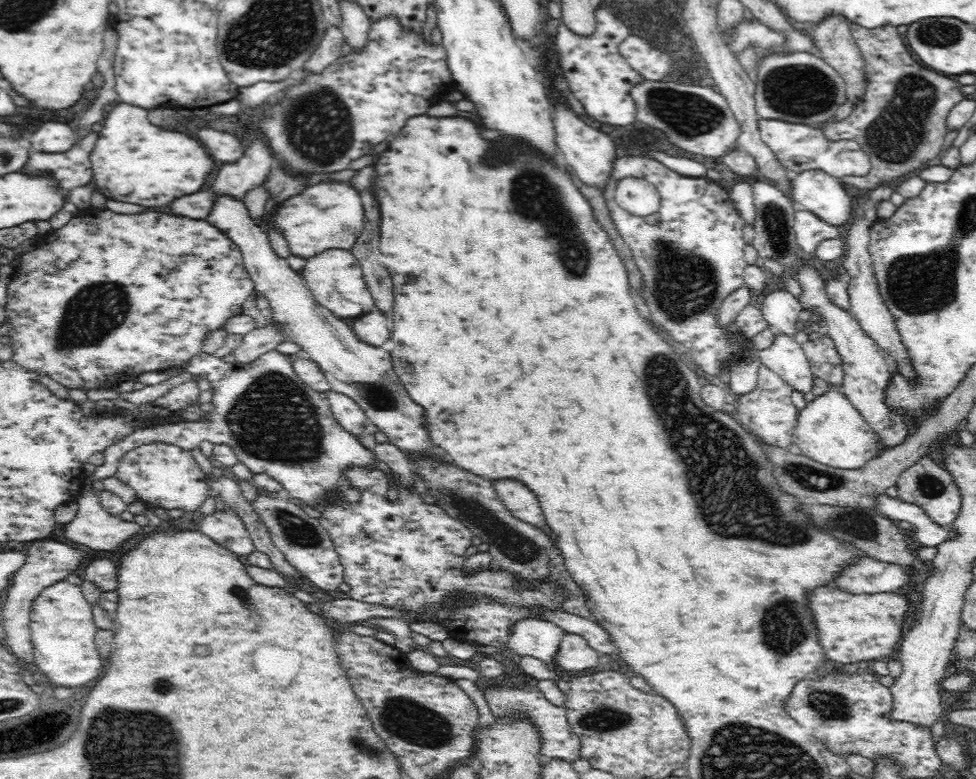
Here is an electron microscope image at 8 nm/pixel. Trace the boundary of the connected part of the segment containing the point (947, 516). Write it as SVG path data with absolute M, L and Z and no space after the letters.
M932 453L922 454L912 466L905 468L894 486L898 488L896 498L918 505L930 520L940 526L950 526L950 522L956 518L956 512L960 510L960 491L952 481L952 476L932 457Z

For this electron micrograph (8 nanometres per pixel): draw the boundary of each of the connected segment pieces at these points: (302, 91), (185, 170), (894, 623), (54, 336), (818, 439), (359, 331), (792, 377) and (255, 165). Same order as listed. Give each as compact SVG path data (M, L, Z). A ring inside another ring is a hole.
M392 17L371 23L368 42L361 51L340 56L319 75L310 73L302 76L302 80L303 83L279 93L282 94L280 102L270 108L272 112L266 122L260 122L260 128L268 136L268 144L284 156L289 168L310 174L342 170L348 162L368 154L374 144L400 132L408 118L424 114L438 92L452 88L452 79L448 79L448 67L444 62L444 47L433 44L430 39L425 40L421 32L404 34Z
M124 102L118 103L105 116L96 146L88 157L94 174L92 180L96 180L95 189L106 199L140 206L166 206L174 198L198 192L208 180L214 161L208 158L198 140L186 134L160 130L148 122L144 108Z
M830 585L816 588L809 604L825 656L842 664L854 664L862 660L870 663L886 661L900 642L902 622L908 612L908 600L895 591L864 594L846 592L843 588Z
M88 209L70 220L60 230L54 230L46 235L46 243L36 246L30 252L21 253L21 259L16 263L14 276L7 285L7 303L5 305L6 320L9 320L9 339L13 355L11 360L15 365L24 367L30 374L47 375L68 389L114 388L114 382L134 381L142 372L169 371L183 368L184 365L202 350L202 340L211 331L223 329L231 316L242 313L242 304L253 293L253 280L243 266L243 257L239 246L220 229L204 222L204 220L188 220L162 212L142 212L142 214L116 214L112 210ZM100 344L100 350L88 352L86 346Z
M833 387L799 410L793 442L798 445L801 454L809 459L845 470L855 470L866 465L882 449L876 433L862 415L848 402L844 394Z
M372 308L370 312L363 313L354 318L353 332L360 340L368 344L387 347L390 345L390 322L381 310Z
M778 334L768 348L758 350L756 355L761 364L780 375L792 389L802 394L810 392L815 376L802 347L794 337Z
M260 138L248 142L246 150L242 150L242 156L236 162L220 166L212 190L242 200L248 190L266 180L272 156L272 150Z

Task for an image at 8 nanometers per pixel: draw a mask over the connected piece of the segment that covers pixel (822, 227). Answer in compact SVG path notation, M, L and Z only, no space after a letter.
M798 207L794 212L794 235L800 251L812 257L820 242L840 238L841 234L836 226L830 226L812 212Z

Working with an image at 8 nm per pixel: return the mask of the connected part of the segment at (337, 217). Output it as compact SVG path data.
M320 182L306 188L302 194L288 198L276 216L273 228L280 229L294 255L310 259L331 249L350 251L364 228L364 210L360 194L348 182Z

